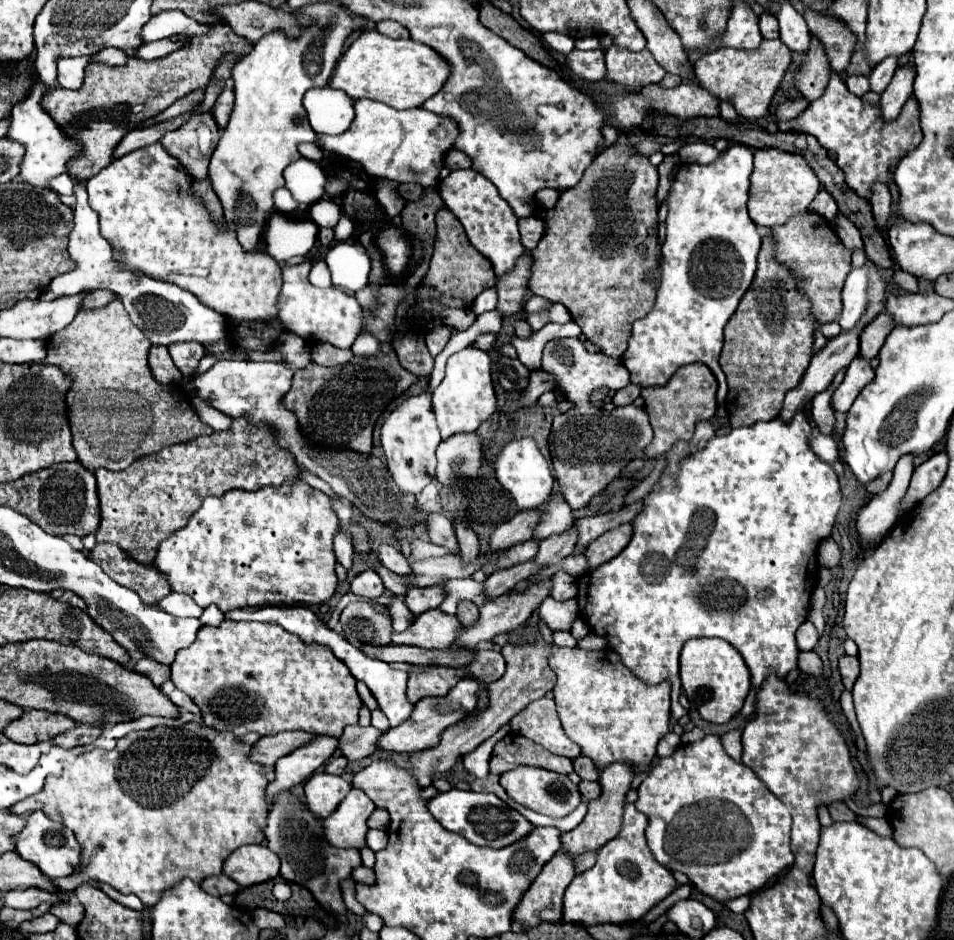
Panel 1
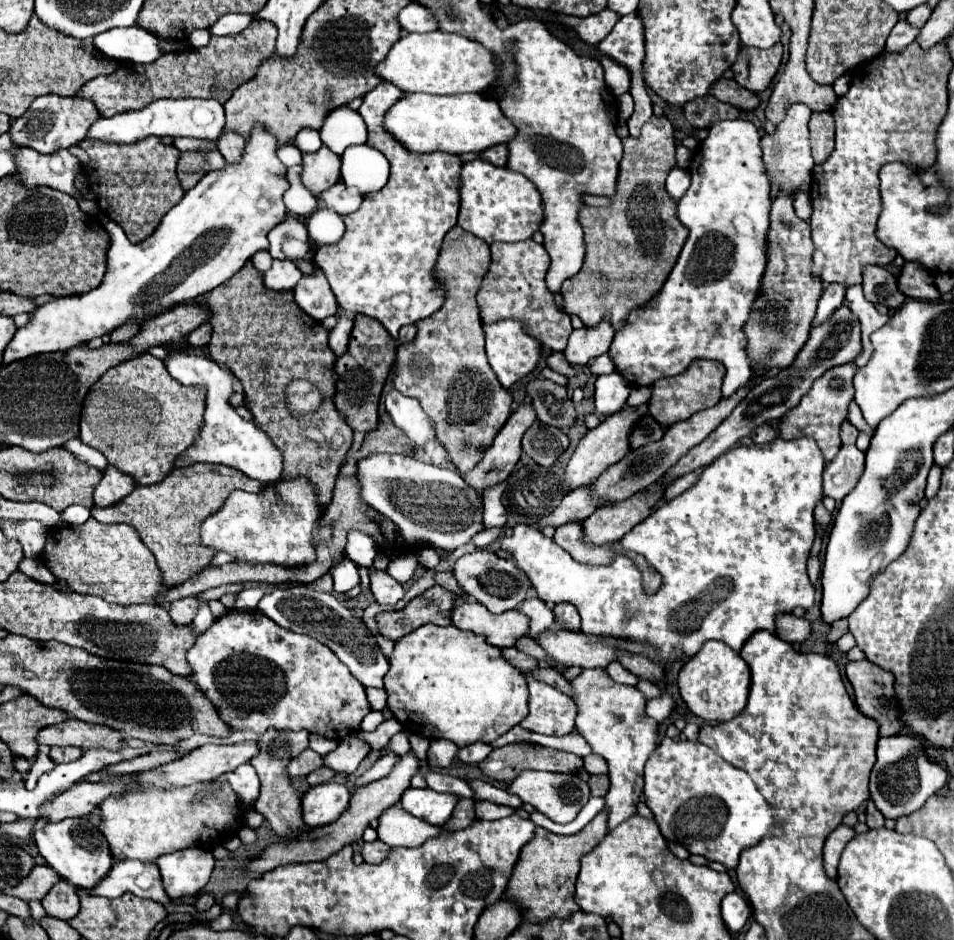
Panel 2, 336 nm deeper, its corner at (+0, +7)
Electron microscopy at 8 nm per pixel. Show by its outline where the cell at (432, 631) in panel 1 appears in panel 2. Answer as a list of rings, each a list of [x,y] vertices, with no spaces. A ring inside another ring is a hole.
[[[462,603],[462,605],[456,605],[452,609],[452,625],[456,625],[458,629],[464,629],[464,631],[472,631],[476,635],[484,635],[486,637],[486,643],[494,645],[494,647],[512,647],[514,641],[522,635],[526,635],[528,631],[528,619],[518,613],[518,611],[504,611],[500,615],[494,615],[490,613],[482,603]]]

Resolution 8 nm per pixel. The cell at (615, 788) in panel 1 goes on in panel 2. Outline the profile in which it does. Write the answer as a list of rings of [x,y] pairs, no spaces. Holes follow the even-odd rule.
[[[604,807],[582,831],[574,835],[556,835],[542,827],[536,829],[532,841],[528,841],[522,851],[520,859],[514,867],[510,877],[506,897],[516,897],[516,903],[524,909],[526,921],[548,921],[552,917],[566,919],[570,913],[580,911],[574,903],[574,883],[580,869],[580,859],[594,851],[594,847],[606,837],[608,833],[608,807]]]

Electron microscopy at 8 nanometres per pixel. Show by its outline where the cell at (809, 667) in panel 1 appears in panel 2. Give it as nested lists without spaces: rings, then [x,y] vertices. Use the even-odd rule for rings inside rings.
[[[778,615],[776,635],[786,643],[802,643],[810,637],[810,623],[794,615]]]

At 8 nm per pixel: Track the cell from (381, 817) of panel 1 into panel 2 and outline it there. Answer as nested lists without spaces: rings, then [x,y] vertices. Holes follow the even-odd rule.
[[[266,731],[260,739],[260,753],[258,757],[254,757],[250,763],[256,769],[258,777],[260,777],[260,795],[256,801],[256,811],[262,813],[266,817],[266,821],[270,823],[272,831],[278,837],[298,837],[304,831],[310,831],[310,827],[304,823],[302,819],[302,807],[300,807],[300,795],[296,793],[292,779],[286,771],[290,759],[294,759],[294,755],[298,755],[298,751],[304,751],[308,747],[308,731],[300,731],[300,733],[292,733],[292,731]]]

